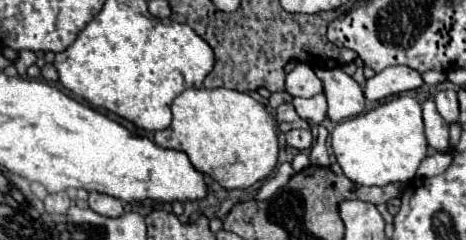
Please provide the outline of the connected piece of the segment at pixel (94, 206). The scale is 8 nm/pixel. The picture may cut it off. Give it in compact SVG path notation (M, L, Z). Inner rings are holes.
M90 193L88 205L92 211L106 215L106 217L120 217L124 213L124 205L120 199L104 195L104 193Z

